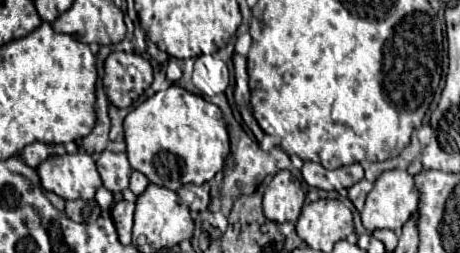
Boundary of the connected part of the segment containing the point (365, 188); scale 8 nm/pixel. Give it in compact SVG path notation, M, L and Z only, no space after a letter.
M365 178L363 180L359 180L356 184L353 184L351 188L349 188L349 200L353 202L353 206L361 212L363 210L363 204L365 204L365 198L367 198L367 192L373 188L373 184L371 182L367 182Z

